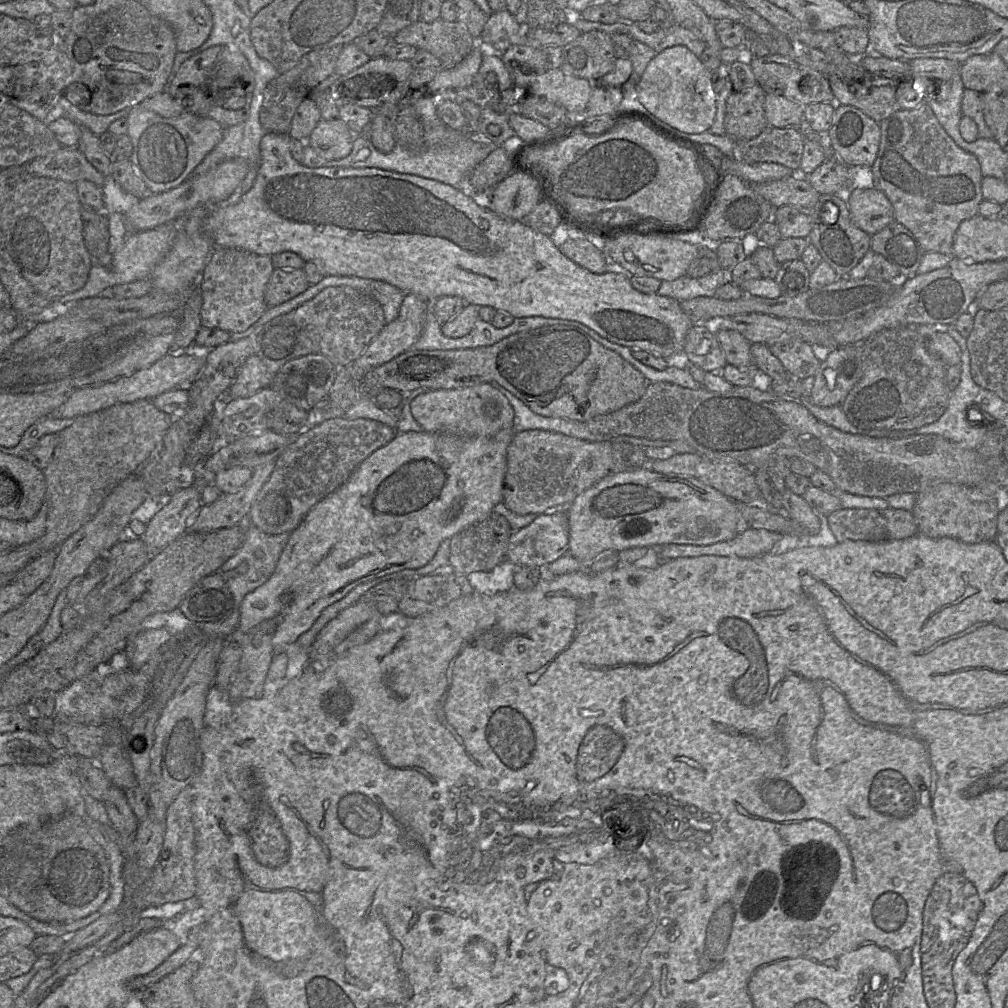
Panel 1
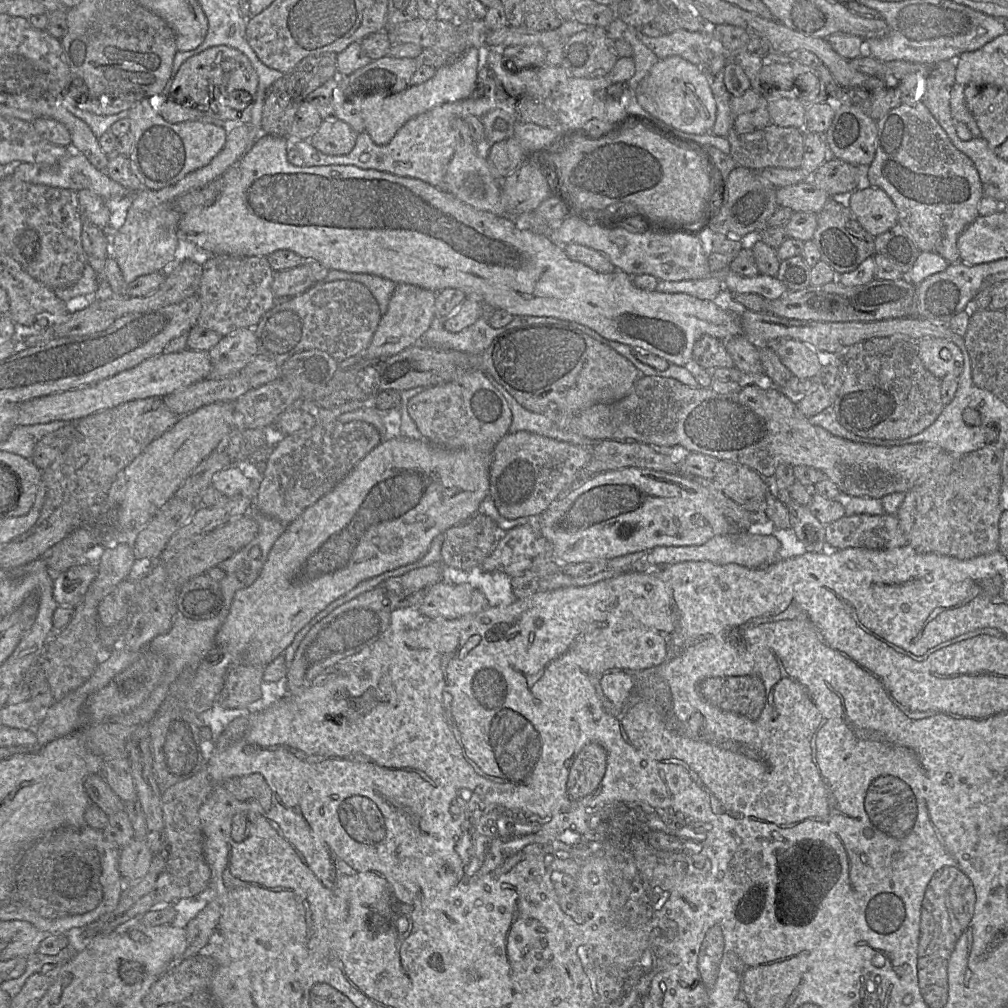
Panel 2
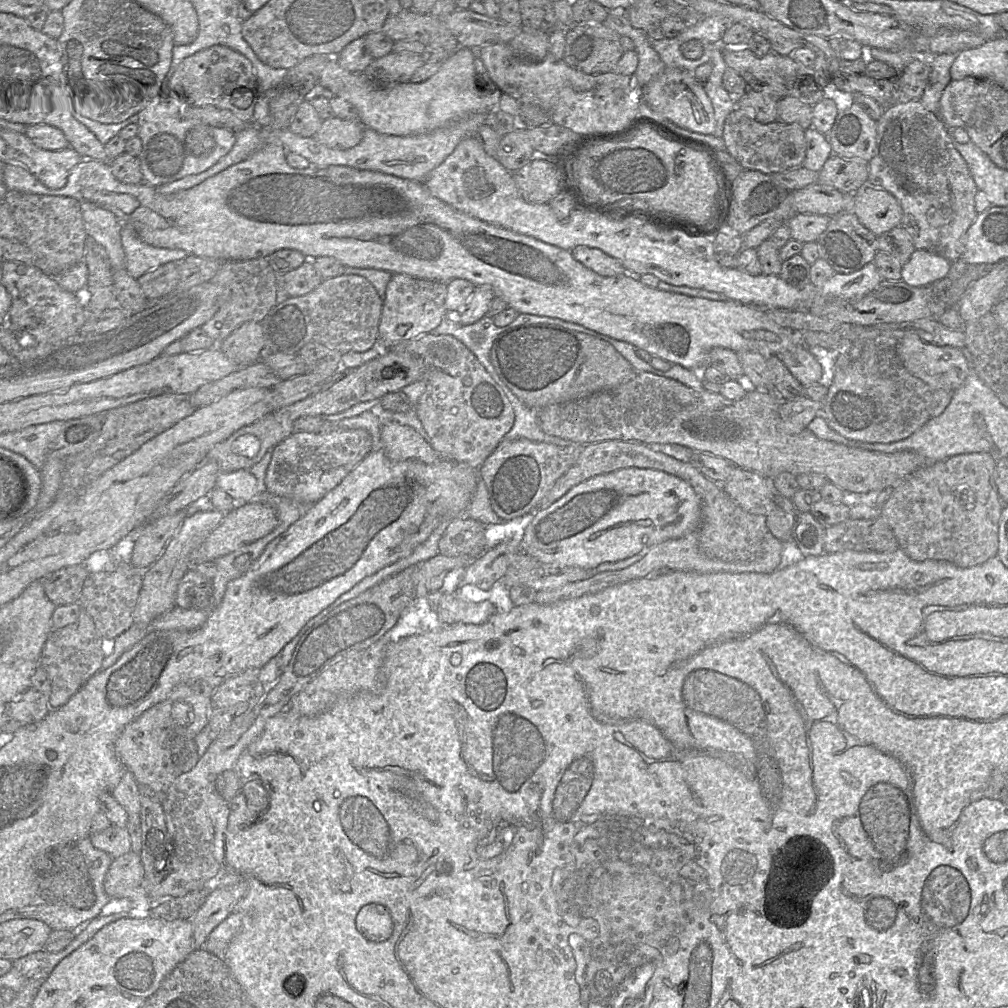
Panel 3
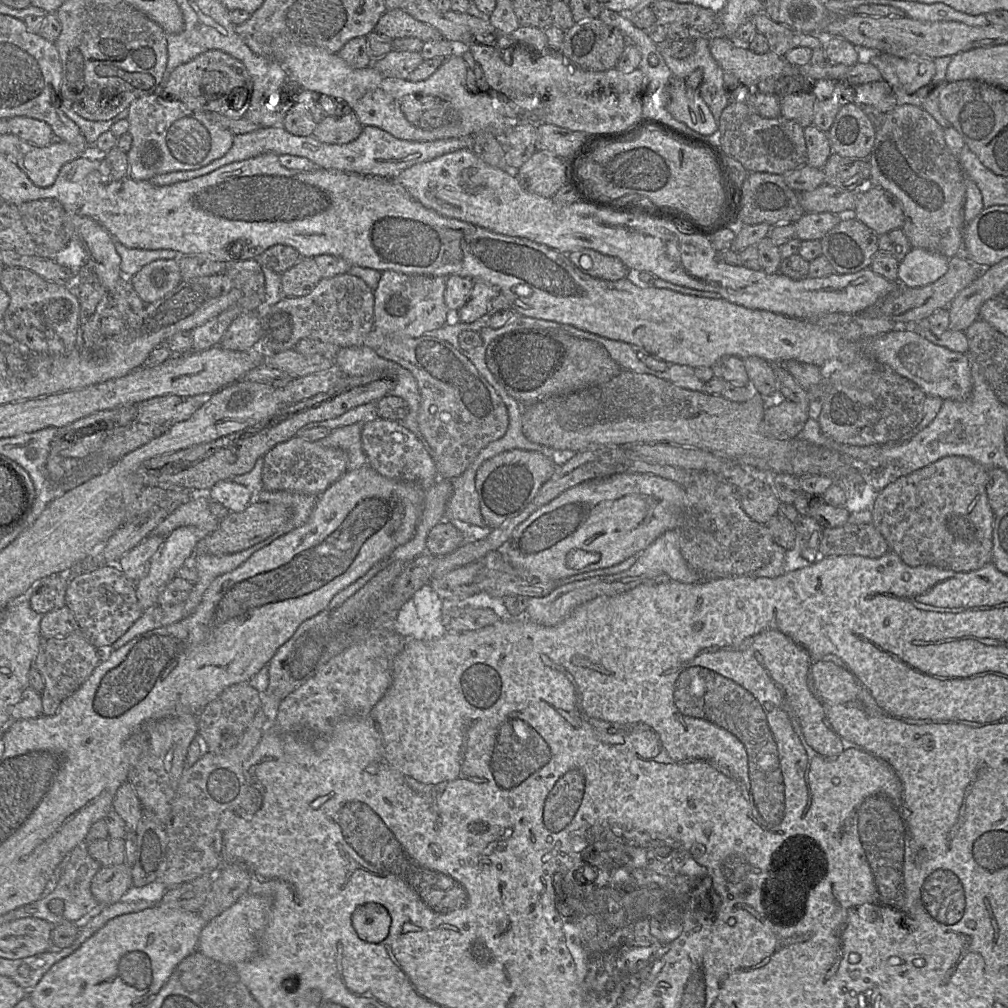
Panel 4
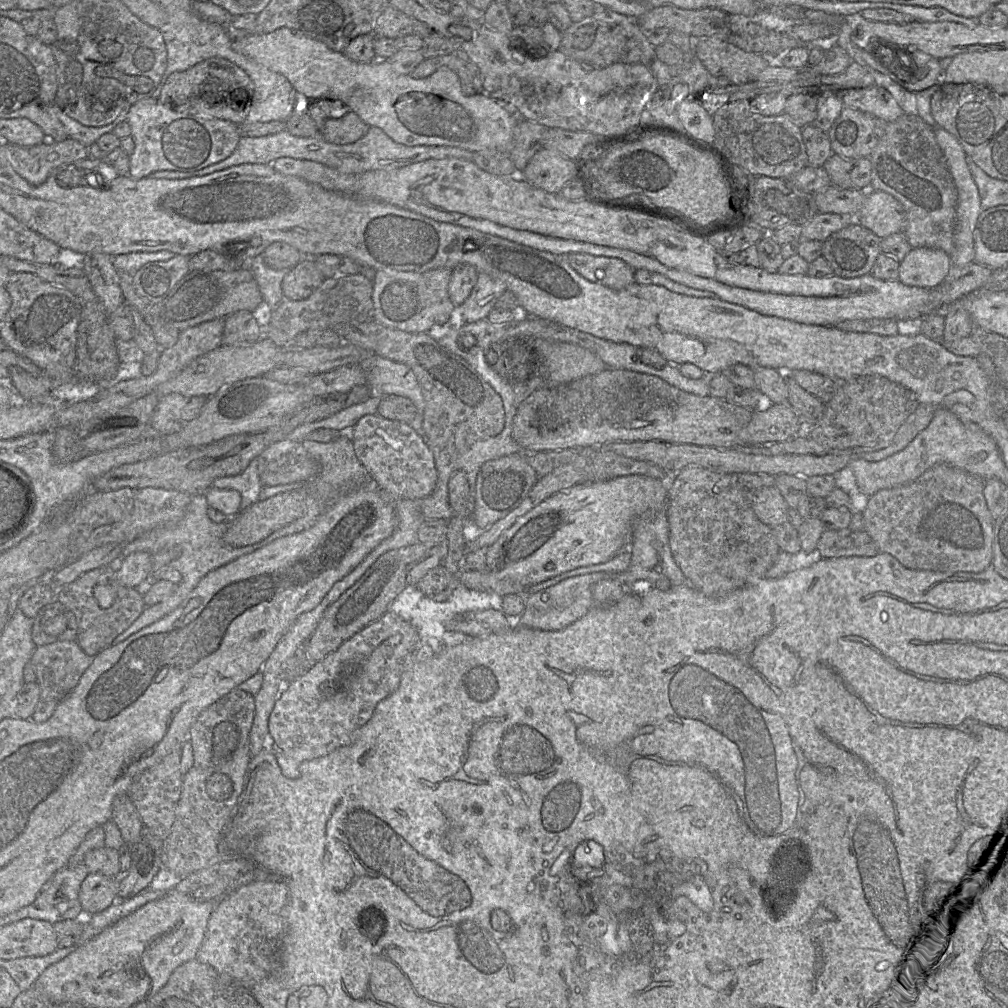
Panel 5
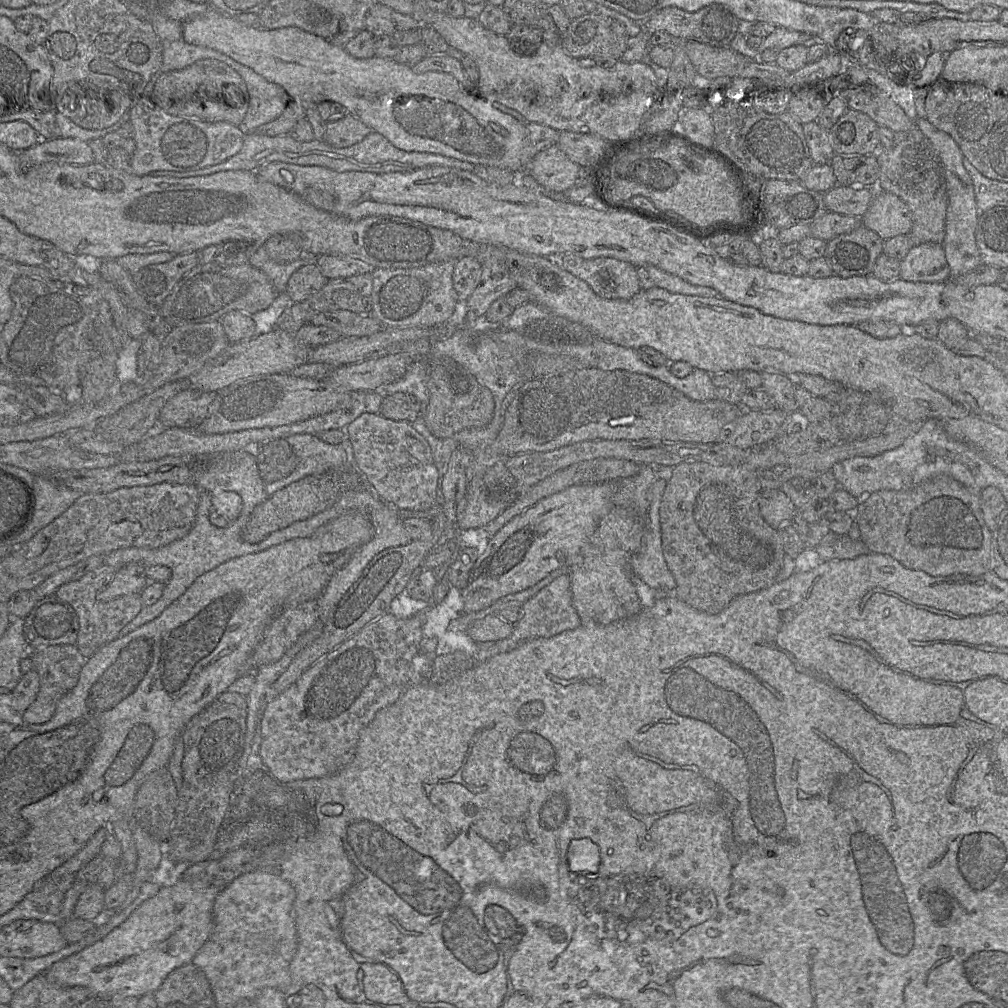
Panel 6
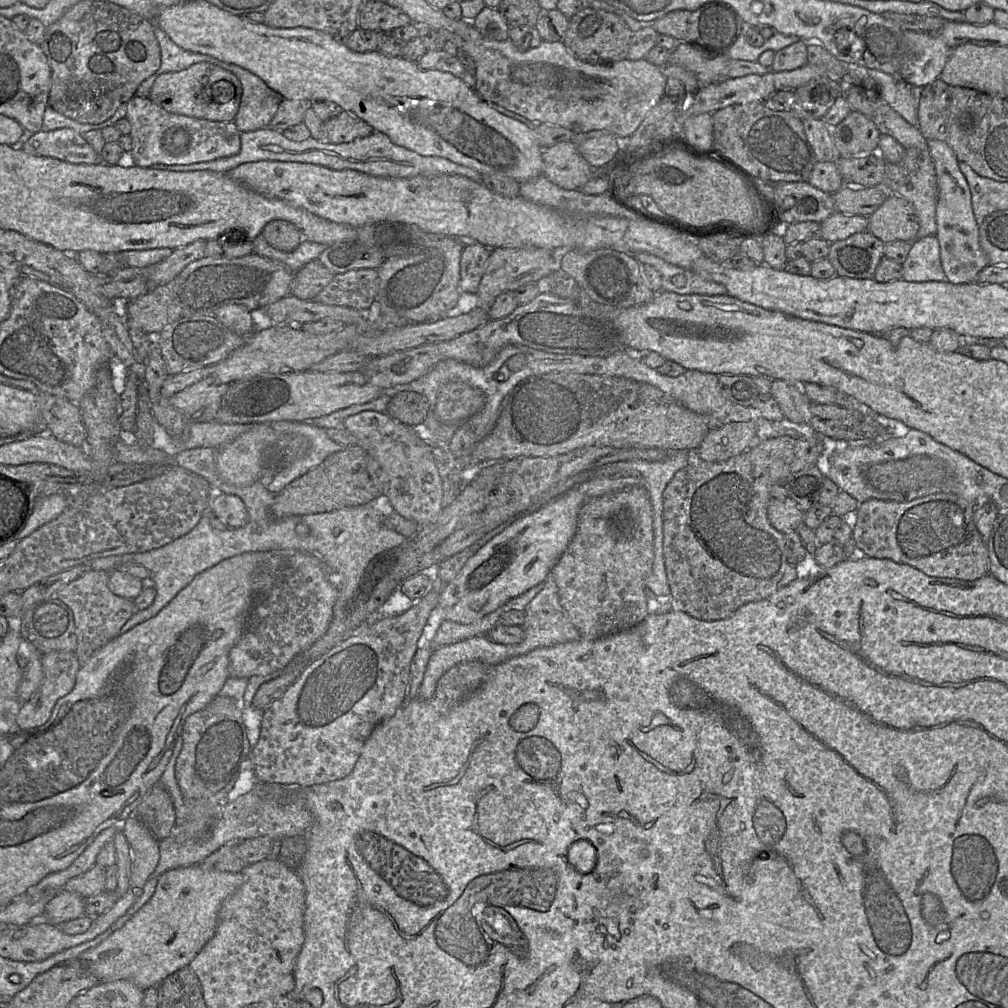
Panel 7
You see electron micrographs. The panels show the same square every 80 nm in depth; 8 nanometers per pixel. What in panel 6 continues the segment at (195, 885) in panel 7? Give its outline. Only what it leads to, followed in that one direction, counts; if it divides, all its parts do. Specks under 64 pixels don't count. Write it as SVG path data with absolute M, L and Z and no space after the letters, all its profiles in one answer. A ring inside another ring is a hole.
M180 879L173 886L161 887L155 896L143 902L142 905L138 907L121 925L113 929L101 940L67 958L64 958L54 963L44 974L47 980L54 985L57 985L59 987L82 986L87 988L91 992L91 995L95 995L102 998L128 996L141 997L147 993L155 993L165 980L166 976L174 969L190 963L192 959L195 957L195 955L198 953L198 951L209 939L213 929L213 907L216 897L218 896L221 890L222 889L219 889L214 886L195 884L189 881L185 881L183 879Z

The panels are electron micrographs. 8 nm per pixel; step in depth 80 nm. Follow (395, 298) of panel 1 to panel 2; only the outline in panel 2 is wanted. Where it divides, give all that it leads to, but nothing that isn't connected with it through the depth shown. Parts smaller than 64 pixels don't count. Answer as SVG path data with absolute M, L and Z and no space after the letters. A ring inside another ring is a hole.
M330 270L323 281L332 282L337 280L356 281L366 286L377 300L382 315L387 311L389 300L397 286L395 282L384 277L341 270Z

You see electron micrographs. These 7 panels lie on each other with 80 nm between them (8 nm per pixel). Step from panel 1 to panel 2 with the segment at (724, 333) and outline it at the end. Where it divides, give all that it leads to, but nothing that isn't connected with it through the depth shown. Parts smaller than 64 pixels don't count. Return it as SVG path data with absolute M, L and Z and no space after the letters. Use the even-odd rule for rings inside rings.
M743 334L722 341L734 362L734 367L746 374L762 374L759 348Z

